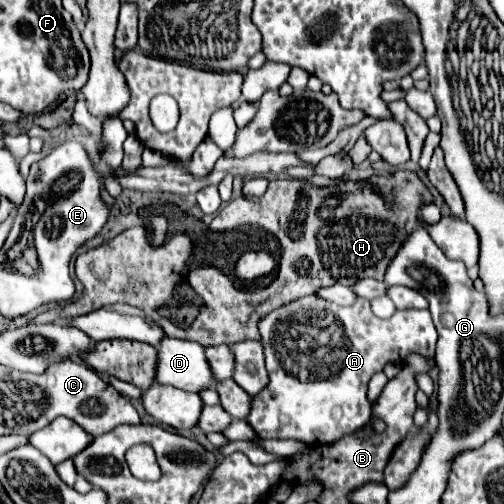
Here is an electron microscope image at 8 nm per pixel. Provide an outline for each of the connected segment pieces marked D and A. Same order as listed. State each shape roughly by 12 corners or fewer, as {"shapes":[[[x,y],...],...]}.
{"shapes":[[[162,338],[154,380],[186,392],[214,384],[198,342]],[[296,298],[262,316],[246,422],[312,446],[370,420],[372,374],[430,358],[428,310]]]}

